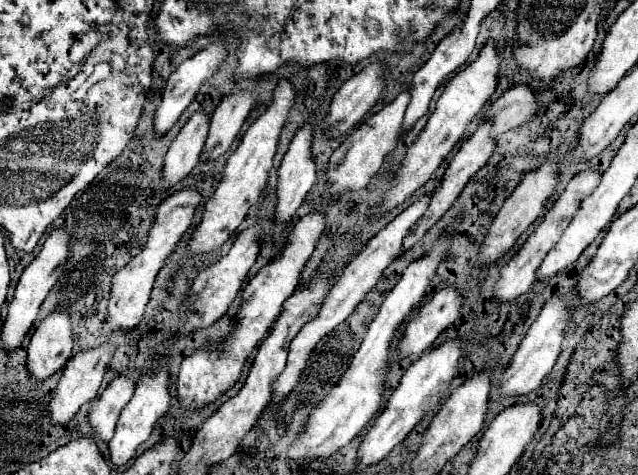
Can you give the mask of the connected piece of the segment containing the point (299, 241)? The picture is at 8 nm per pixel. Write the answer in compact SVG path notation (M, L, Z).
M312 211L310 215L304 215L298 219L298 223L288 233L286 243L280 247L280 251L248 281L244 293L242 293L242 305L240 305L240 325L232 333L230 345L214 351L210 347L202 347L190 357L186 357L180 365L178 373L178 399L182 401L182 407L194 409L204 407L212 401L216 401L224 391L234 387L234 383L240 377L240 371L244 367L246 357L256 349L256 345L264 339L264 335L270 331L272 323L280 315L282 303L294 293L300 273L314 253L316 241L326 229L326 215L322 211Z

